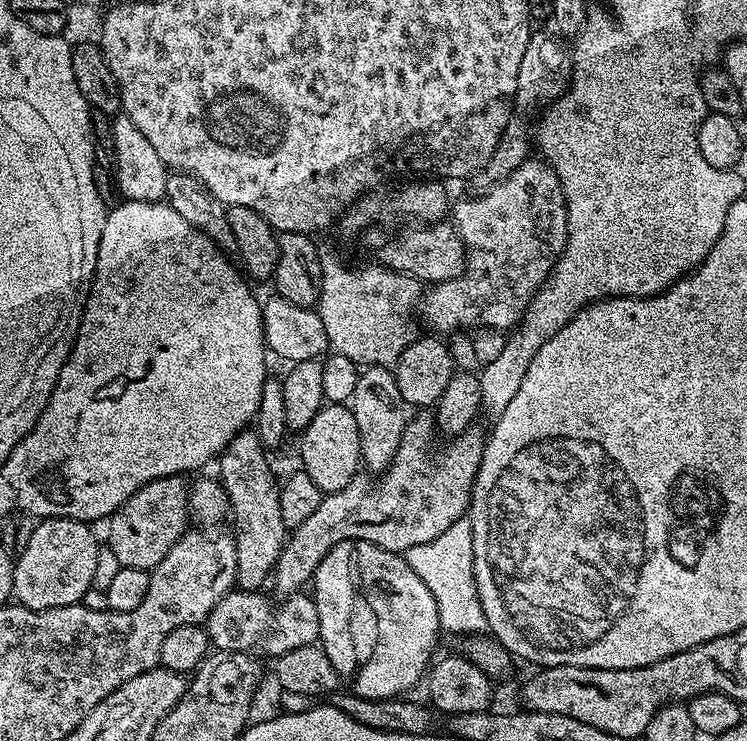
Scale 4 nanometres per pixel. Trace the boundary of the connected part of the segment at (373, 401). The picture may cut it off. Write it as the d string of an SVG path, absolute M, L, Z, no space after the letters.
M384 366L365 367L363 371L361 371L358 382L354 386L354 394L350 401L350 407L354 414L354 422L358 422L358 434L360 435L360 459L363 467L372 474L385 472L394 458L394 454L402 440L404 429L408 427L410 419L409 413L404 413L404 411L406 411L406 405L402 398L402 394L398 394L395 375Z

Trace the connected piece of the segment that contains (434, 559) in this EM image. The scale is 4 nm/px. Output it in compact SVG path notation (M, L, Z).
M471 519L454 522L454 526L450 526L446 534L438 534L434 542L422 542L422 546L414 546L406 553L406 559L410 570L414 570L414 574L418 574L418 578L426 582L426 590L434 594L441 629L446 632L460 632L459 634L480 634L487 629L486 614L476 593Z

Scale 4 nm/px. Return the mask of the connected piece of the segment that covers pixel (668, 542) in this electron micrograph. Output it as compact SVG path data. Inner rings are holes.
M681 463L680 472L668 484L668 528L664 528L664 552L668 552L668 560L676 568L684 568L684 572L696 572L700 560L704 560L704 552L716 546L724 516L728 516L728 496L724 496L720 480L708 468L697 468L694 464L694 470L682 470Z

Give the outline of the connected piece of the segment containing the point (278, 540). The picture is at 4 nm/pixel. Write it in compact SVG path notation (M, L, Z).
M245 430L237 434L218 457L218 479L228 495L231 527L236 538L236 588L241 592L260 592L263 584L269 583L280 551L290 535L290 529L282 522L280 490L277 481L272 481L267 455L269 453L259 440L259 434L254 430Z

